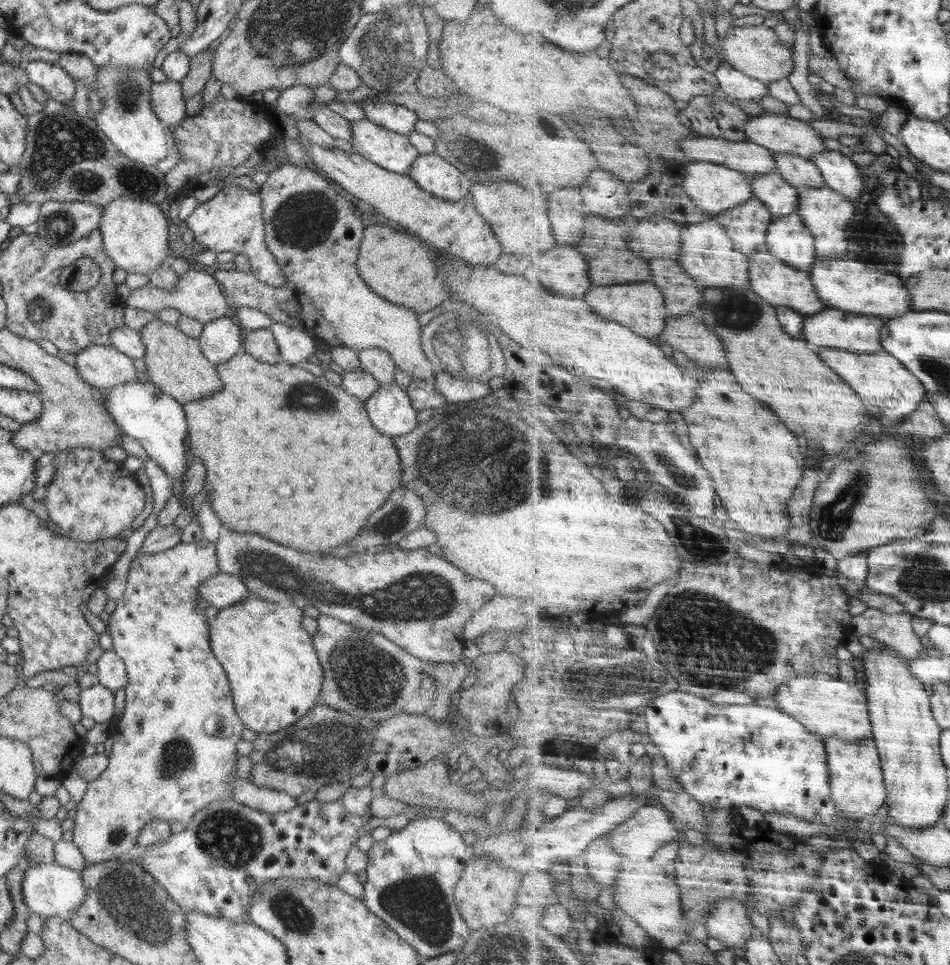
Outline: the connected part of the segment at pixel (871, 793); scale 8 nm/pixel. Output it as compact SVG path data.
M838 736L826 739L831 764L832 792L846 818L861 820L876 816L887 803L888 788L879 745L875 740L848 742Z

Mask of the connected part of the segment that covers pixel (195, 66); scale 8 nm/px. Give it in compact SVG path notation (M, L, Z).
M206 50L190 57L188 74L179 82L185 101L206 90L212 77L212 50Z

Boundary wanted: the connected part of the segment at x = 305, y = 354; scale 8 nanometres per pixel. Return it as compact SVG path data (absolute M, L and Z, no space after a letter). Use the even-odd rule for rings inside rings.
M272 323L270 331L278 343L283 361L292 365L304 365L309 357L315 354L315 342L310 335L300 329L282 324Z

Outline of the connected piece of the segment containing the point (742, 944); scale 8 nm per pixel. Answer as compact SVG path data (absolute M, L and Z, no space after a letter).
M734 898L717 902L717 908L705 923L712 937L726 942L729 948L745 948L754 936L754 922L748 908Z

